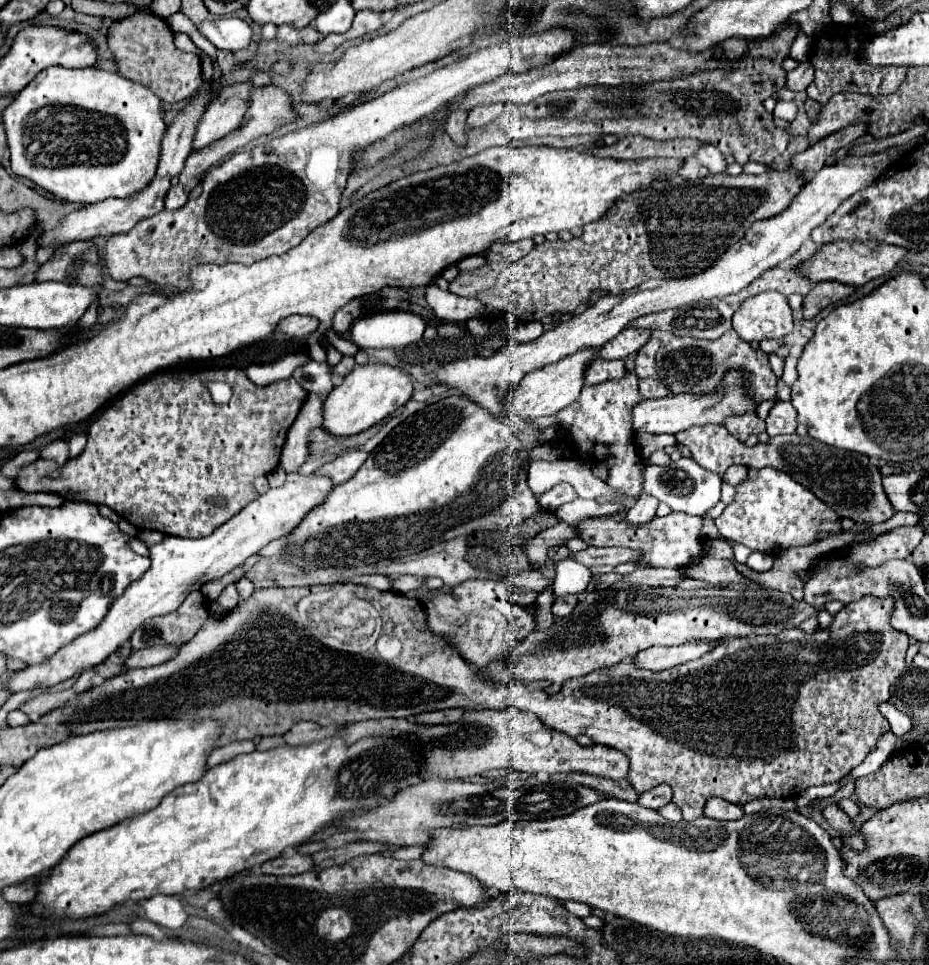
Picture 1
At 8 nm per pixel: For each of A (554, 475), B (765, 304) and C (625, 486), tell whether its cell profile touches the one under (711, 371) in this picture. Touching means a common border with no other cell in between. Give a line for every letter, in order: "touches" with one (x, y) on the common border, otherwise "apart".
A: apart
B: touches (739, 336)
C: touches (636, 373)

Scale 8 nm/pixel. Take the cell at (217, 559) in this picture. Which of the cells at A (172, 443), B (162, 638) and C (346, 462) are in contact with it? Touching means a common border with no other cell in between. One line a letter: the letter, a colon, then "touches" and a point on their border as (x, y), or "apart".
A: touches (216, 527)
B: touches (163, 614)
C: touches (323, 477)

